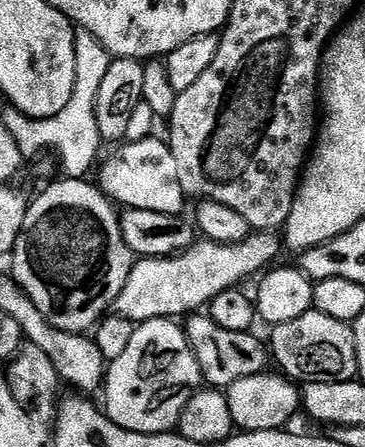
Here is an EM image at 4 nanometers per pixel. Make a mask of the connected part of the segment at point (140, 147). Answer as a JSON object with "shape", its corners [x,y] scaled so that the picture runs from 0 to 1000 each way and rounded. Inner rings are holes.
{"shape":[[[447,306],[392,309],[310,336],[318,338],[296,356],[282,356],[285,374],[279,362],[268,400],[274,423],[310,454],[356,470],[444,474],[485,483],[507,477],[510,436],[499,430],[499,412],[488,403],[488,367],[477,367],[471,333]]]}

